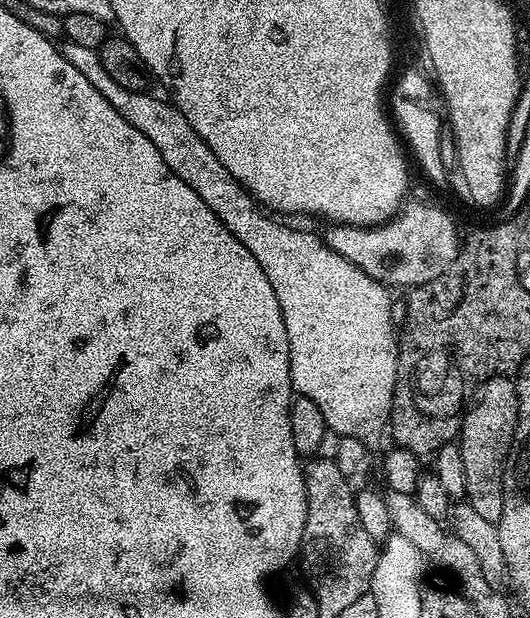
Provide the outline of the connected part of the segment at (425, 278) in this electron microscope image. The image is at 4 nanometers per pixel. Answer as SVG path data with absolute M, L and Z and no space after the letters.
M405 202L400 210L386 223L375 227L351 227L348 223L329 226L328 232L323 232L322 238L328 248L338 253L358 269L365 271L370 277L379 279L381 283L389 288L404 287L411 289L434 281L454 261L454 257L461 249L461 236L456 236L456 223L440 207L432 203L411 203Z

